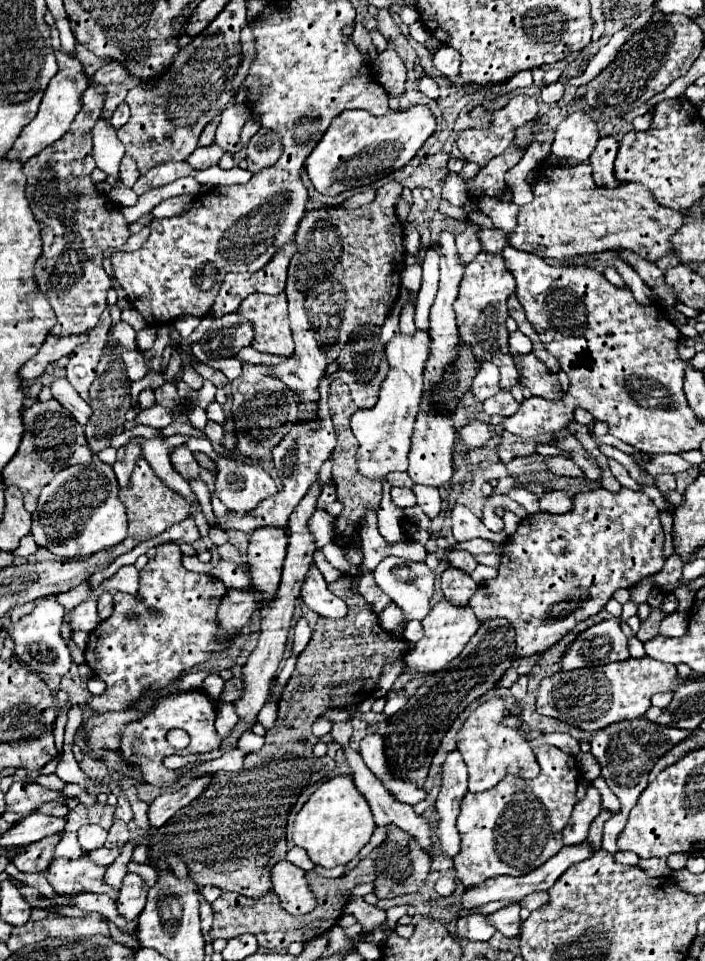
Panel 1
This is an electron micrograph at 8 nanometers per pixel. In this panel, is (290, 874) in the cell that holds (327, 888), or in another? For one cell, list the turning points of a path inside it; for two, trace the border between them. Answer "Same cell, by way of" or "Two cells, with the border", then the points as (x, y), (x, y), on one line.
Two cells, with the border (306, 872), (308, 883), (313, 888)

